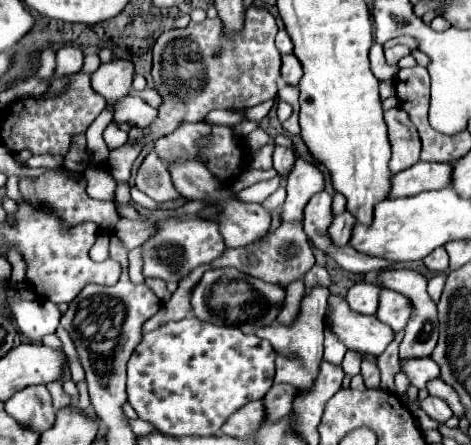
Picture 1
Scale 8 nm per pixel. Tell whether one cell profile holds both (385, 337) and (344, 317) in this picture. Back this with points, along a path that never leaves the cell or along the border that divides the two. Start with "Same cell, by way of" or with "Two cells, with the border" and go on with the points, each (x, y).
Same cell, by way of (374, 340)

